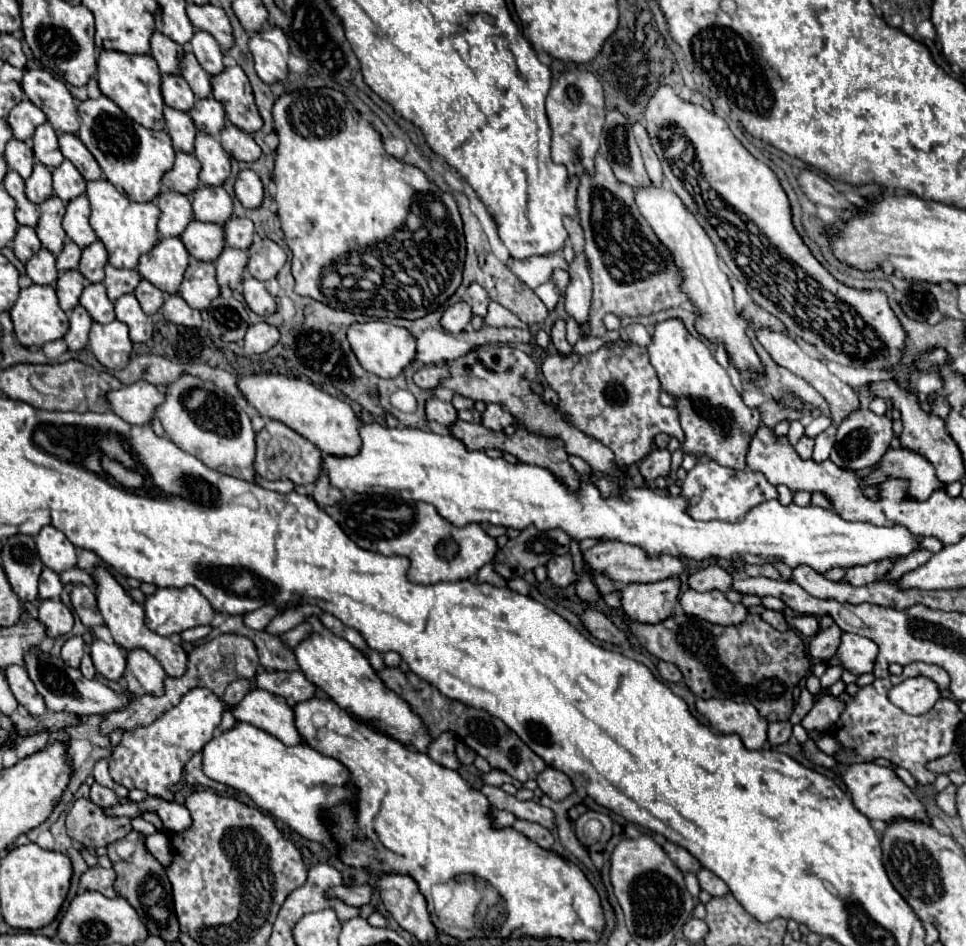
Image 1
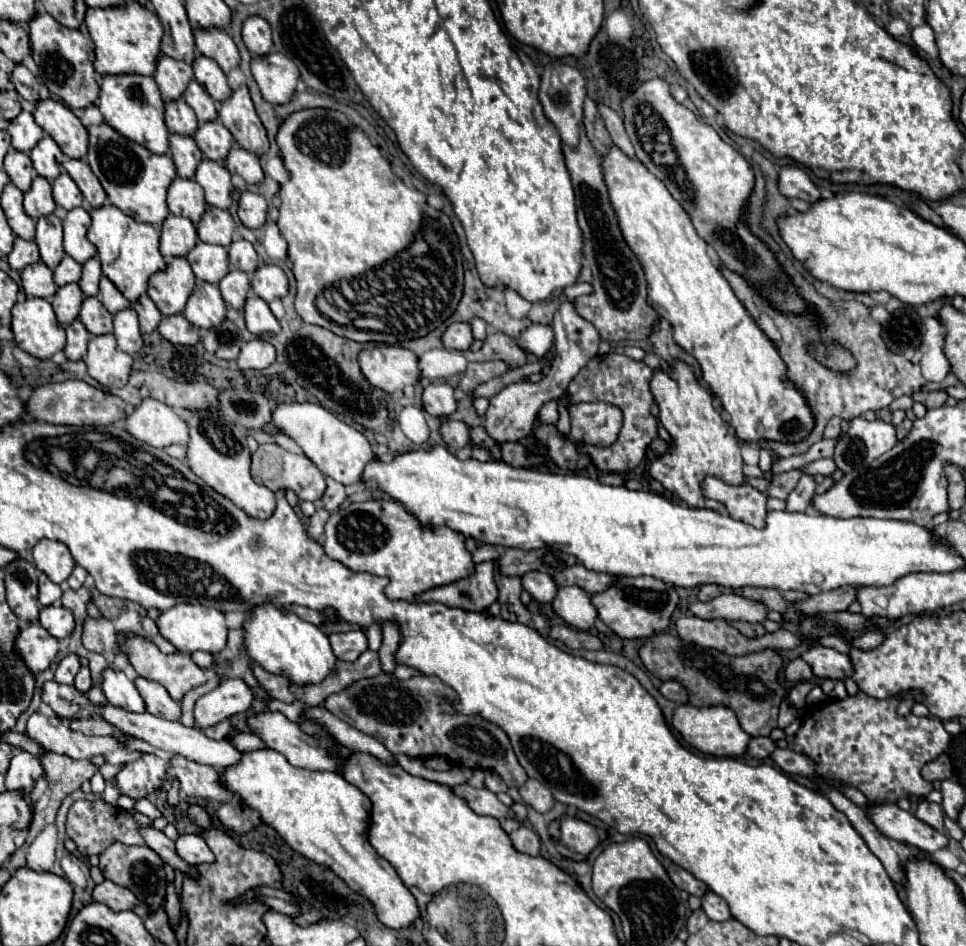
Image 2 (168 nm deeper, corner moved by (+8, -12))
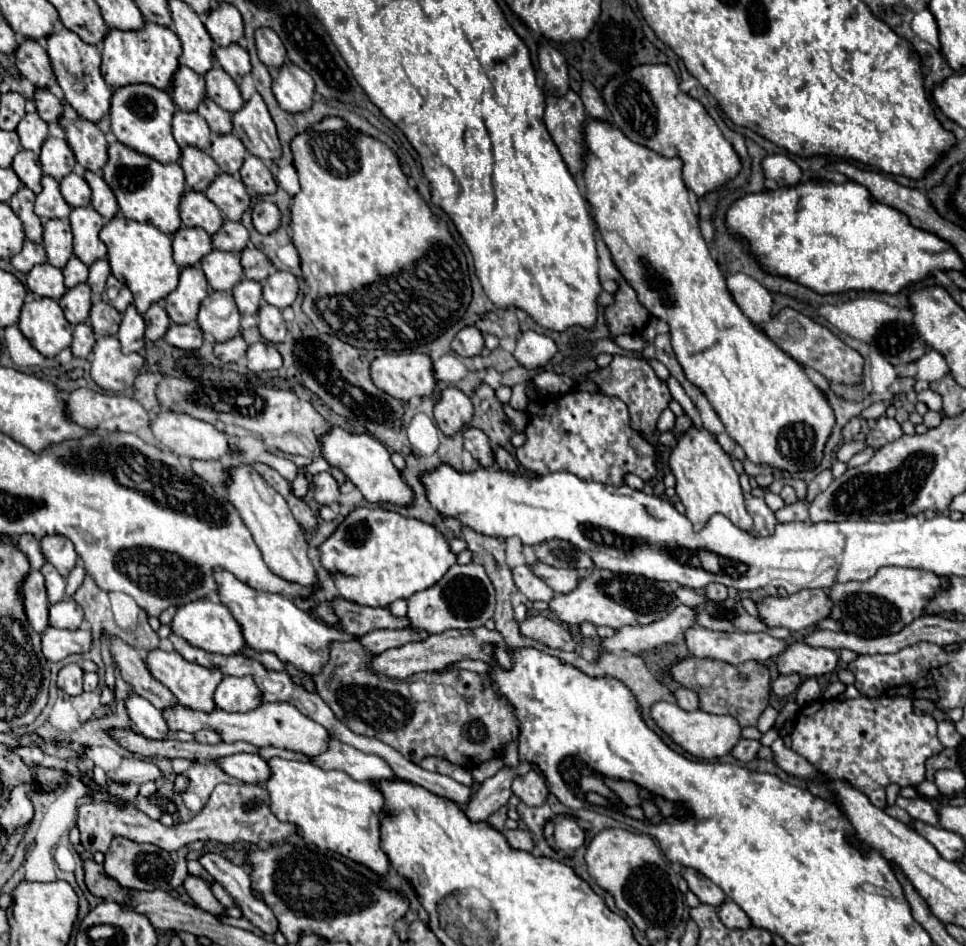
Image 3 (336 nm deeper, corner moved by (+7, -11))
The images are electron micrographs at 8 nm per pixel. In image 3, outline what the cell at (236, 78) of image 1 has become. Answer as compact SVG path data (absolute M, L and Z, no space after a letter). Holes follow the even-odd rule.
M258 92L232 114L232 132L242 140L250 154L262 160L280 158L280 142L276 136L274 122L268 114L268 108Z

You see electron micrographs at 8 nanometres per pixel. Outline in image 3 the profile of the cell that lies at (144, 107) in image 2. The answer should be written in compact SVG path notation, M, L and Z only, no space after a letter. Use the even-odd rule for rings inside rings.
M148 84L122 86L120 90L114 90L114 96L110 100L110 126L118 142L124 142L126 146L150 158L156 158L158 162L176 162L180 158L180 148L172 138L170 126L174 112L176 106L172 104L166 90Z

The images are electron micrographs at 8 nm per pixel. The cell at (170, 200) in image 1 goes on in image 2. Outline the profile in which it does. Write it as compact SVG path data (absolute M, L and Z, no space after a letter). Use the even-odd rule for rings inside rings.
M169 215L161 227L161 255L165 261L185 257L197 245L197 229L189 219Z

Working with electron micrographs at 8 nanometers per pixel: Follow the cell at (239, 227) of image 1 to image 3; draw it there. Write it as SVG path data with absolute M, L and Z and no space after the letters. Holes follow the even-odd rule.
M246 246L242 252L240 252L240 264L244 268L244 274L246 278L250 280L258 280L262 282L264 278L268 278L270 274L270 260L254 246Z

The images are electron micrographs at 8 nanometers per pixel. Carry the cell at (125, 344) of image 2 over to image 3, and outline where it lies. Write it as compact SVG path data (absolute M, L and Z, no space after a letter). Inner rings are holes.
M130 304L122 316L118 340L122 344L124 354L144 350L144 320L142 320L140 312L134 308L134 304Z

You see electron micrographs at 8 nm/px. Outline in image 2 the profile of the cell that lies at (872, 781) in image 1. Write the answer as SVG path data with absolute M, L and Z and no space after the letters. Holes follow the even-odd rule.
M873 805L869 807L869 819L889 839L909 843L923 853L935 853L949 845L945 833L919 821L913 813L903 811L897 805Z

